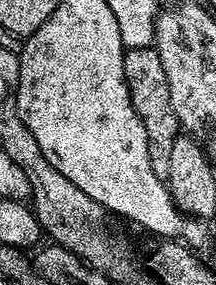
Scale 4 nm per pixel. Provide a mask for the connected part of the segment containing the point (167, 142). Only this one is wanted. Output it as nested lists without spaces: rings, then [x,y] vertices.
[[[152,45],[149,47],[127,47],[122,52],[124,61],[124,81],[128,85],[128,97],[132,101],[132,109],[136,117],[140,117],[140,125],[144,125],[144,133],[148,137],[148,161],[152,165],[152,173],[166,181],[169,177],[172,145],[180,136],[180,120],[172,109],[172,89],[168,85],[168,76],[164,73],[164,61],[160,61],[160,53]]]

